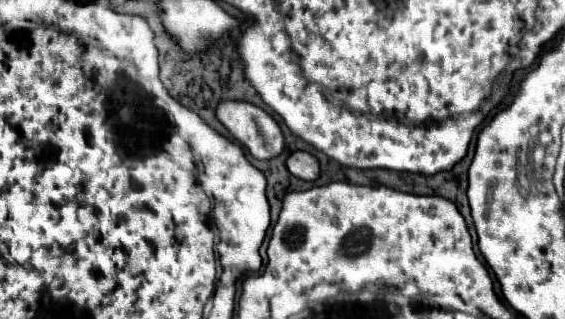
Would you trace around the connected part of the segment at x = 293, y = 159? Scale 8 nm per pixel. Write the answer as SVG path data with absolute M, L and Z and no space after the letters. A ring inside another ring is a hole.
M296 151L288 157L288 171L304 181L316 181L320 177L320 163L306 151Z

